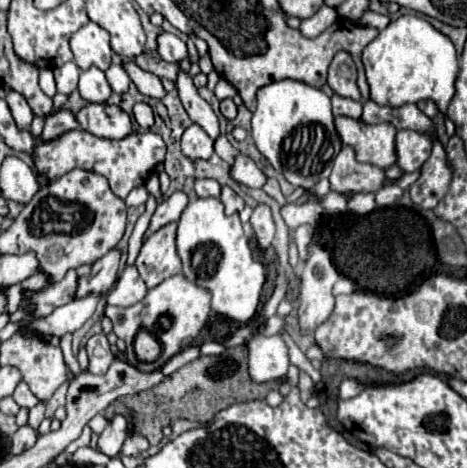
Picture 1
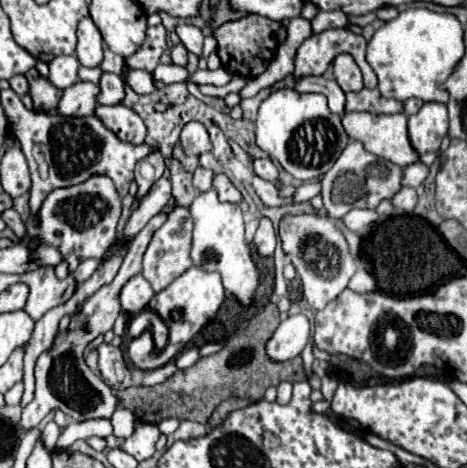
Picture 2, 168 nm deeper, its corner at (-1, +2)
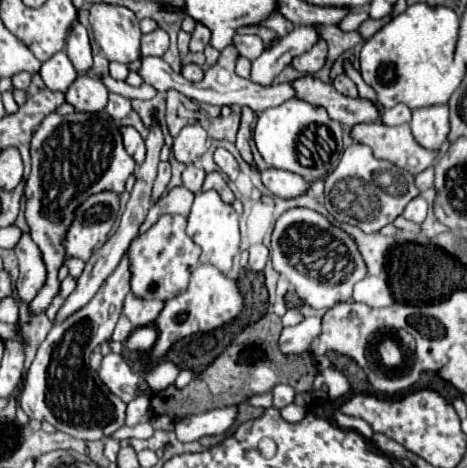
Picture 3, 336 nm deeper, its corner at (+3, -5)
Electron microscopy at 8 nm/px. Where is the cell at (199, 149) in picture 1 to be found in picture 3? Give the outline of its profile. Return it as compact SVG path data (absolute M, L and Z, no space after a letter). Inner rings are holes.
M187 125L173 139L173 155L181 163L193 163L207 151L207 133L201 125Z

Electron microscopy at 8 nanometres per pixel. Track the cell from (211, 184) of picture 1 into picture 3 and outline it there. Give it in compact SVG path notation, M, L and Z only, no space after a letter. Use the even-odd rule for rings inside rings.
M187 165L187 169L183 171L183 185L185 185L191 193L199 193L203 181L205 181L205 171L203 171L201 167Z

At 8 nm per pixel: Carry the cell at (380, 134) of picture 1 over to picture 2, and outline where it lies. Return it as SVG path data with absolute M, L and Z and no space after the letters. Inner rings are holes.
M349 112L343 116L343 126L349 138L359 140L365 148L385 160L391 160L399 166L409 166L419 162L417 150L411 146L409 132L407 132L407 114L369 114L369 112Z

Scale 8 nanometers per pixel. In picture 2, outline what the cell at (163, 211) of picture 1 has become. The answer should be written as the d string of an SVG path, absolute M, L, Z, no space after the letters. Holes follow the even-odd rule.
M157 214L157 216L153 216L149 220L149 224L131 242L131 248L129 248L129 252L127 252L117 276L113 278L113 282L101 286L93 296L89 296L81 304L81 310L71 316L69 328L65 332L59 330L59 334L55 336L53 346L37 358L37 364L35 364L35 398L23 408L23 418L21 418L23 428L37 426L53 410L61 410L69 418L69 422L83 422L83 420L91 420L91 418L107 418L107 420L111 420L111 414L119 406L117 396L101 380L101 376L97 376L85 364L83 354L85 354L85 348L91 344L91 340L95 340L97 336L103 336L107 330L113 328L115 318L121 312L119 292L129 282L129 278L133 278L135 274L141 272L141 258L145 254L145 248L147 248L149 240L151 240L153 232L165 220L167 220L165 214Z

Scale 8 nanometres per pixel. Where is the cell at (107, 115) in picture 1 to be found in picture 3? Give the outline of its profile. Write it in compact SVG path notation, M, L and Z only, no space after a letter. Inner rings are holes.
M121 127L121 135L123 135L123 145L125 151L137 161L143 163L145 159L145 141L139 135L139 131L135 127Z

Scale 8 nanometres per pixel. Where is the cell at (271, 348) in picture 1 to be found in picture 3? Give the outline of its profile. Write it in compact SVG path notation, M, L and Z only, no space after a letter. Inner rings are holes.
M305 317L293 327L283 327L279 337L279 349L283 355L301 355L309 349L311 341L321 333L319 317Z

